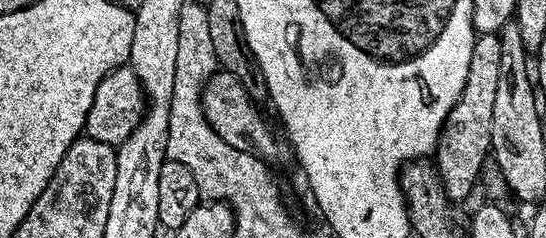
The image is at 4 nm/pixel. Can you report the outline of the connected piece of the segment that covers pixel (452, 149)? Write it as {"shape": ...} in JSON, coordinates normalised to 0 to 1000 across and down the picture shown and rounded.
{"shape":[[[875,143],[863,202],[863,269],[855,282],[855,345],[833,454],[819,487],[797,634],[800,744],[815,777],[822,828],[852,832],[877,782],[877,752],[899,664],[899,538],[905,517],[905,408],[912,361],[916,168],[907,143]]]}

